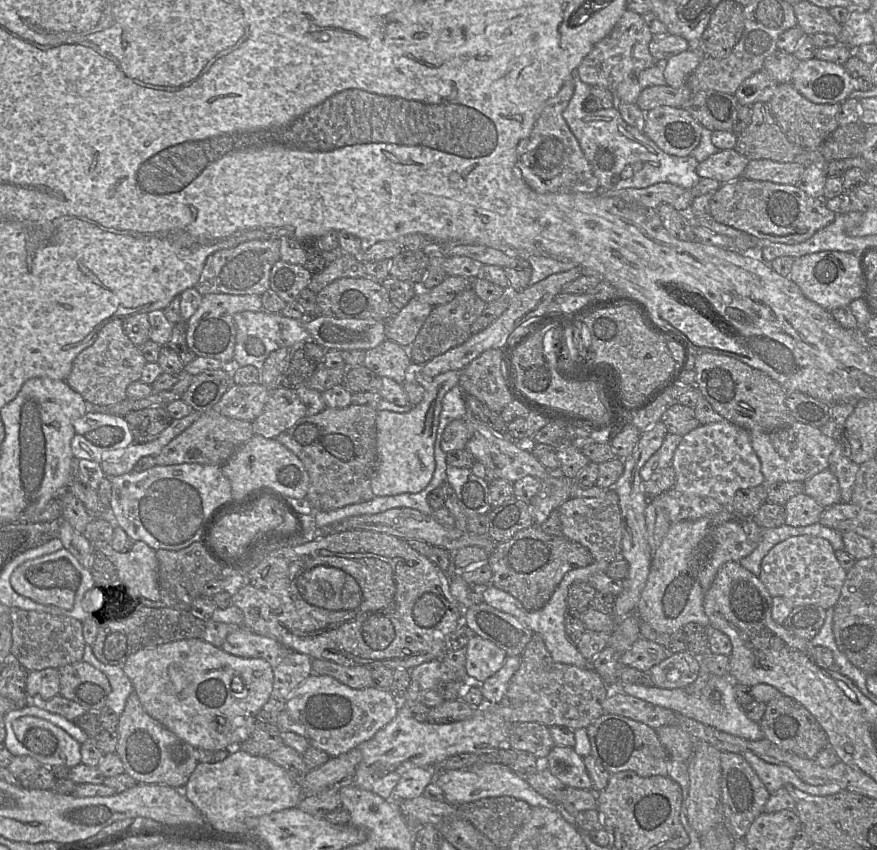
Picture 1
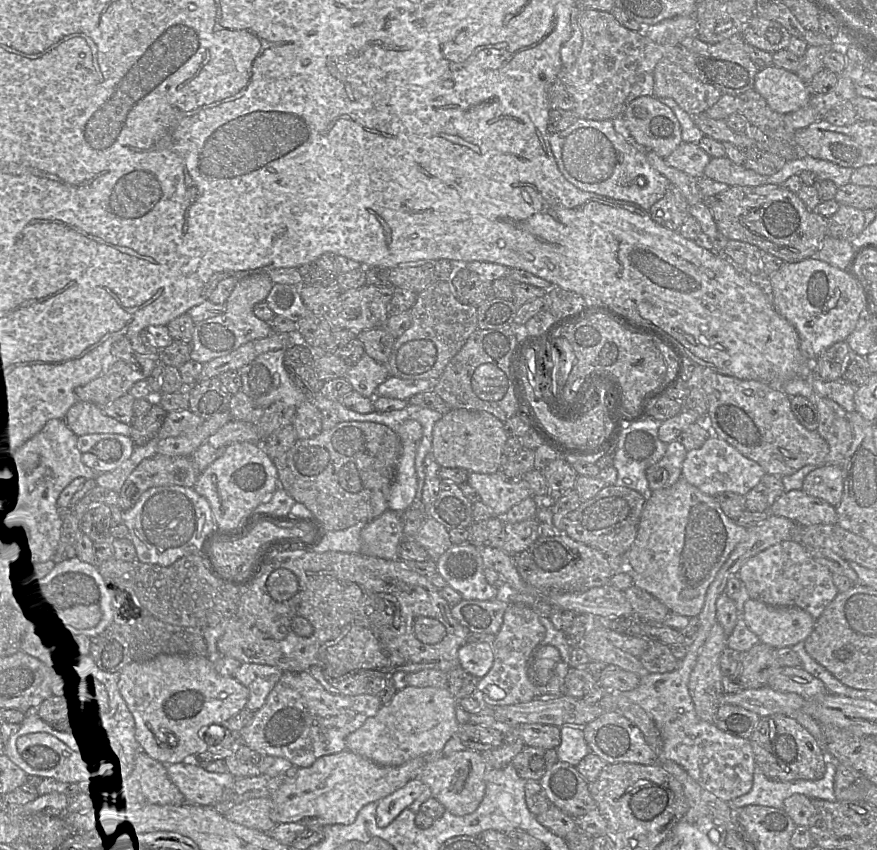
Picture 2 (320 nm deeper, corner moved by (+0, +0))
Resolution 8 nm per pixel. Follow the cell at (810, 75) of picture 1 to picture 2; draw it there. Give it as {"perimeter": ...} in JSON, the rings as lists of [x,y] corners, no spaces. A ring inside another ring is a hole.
{"perimeter":[[[773,65],[758,71],[754,80],[754,90],[766,100],[773,111],[781,115],[799,110],[806,105],[813,95],[809,84],[803,82],[796,73]]]}

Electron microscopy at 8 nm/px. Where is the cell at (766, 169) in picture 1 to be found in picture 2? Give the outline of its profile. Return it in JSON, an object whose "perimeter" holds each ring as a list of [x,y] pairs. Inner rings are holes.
{"perimeter":[[[727,157],[711,158],[704,169],[703,177],[728,186],[762,186],[767,184],[767,177],[731,161]]]}

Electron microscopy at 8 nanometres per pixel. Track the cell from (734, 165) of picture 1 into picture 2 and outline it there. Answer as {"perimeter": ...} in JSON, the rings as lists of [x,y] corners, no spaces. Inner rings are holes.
{"perimeter":[[[681,142],[665,161],[670,166],[699,179],[704,175],[704,169],[711,156],[695,143]]]}

